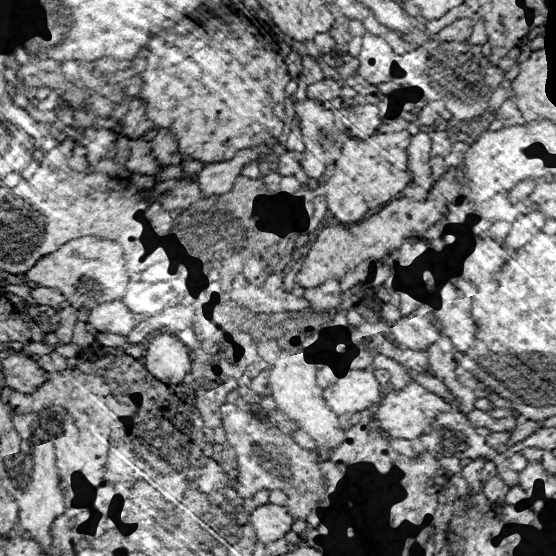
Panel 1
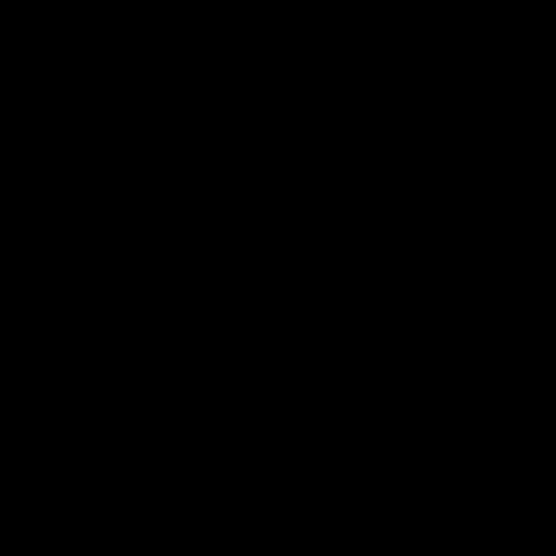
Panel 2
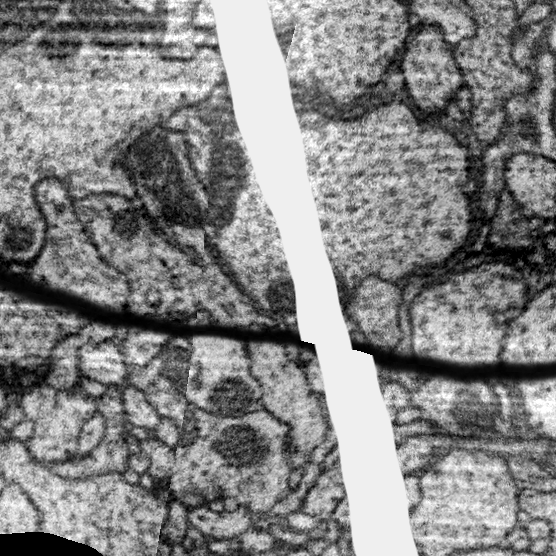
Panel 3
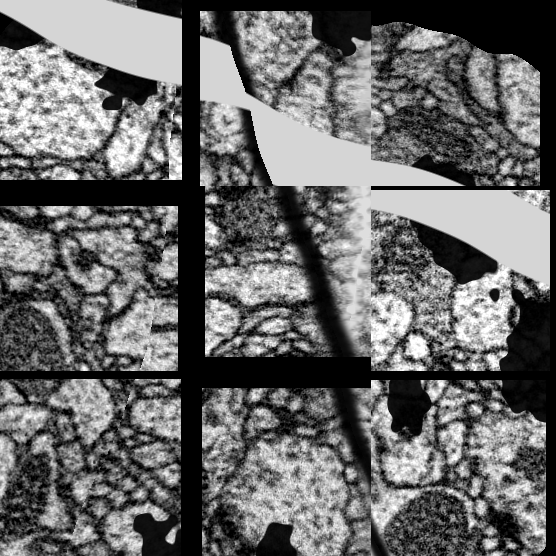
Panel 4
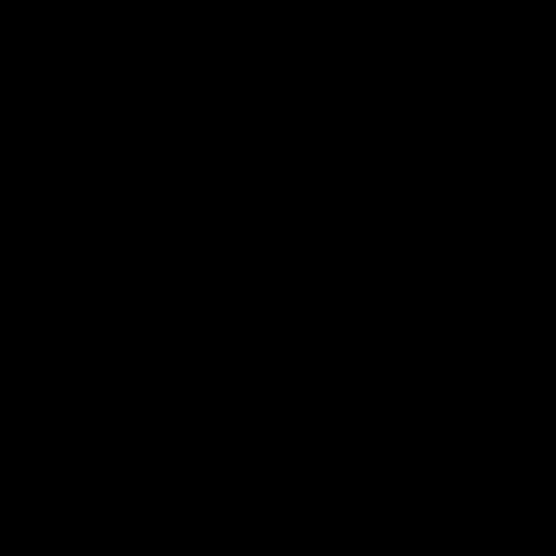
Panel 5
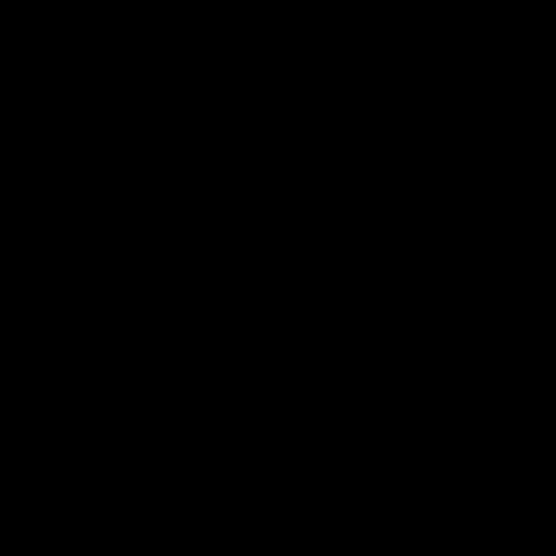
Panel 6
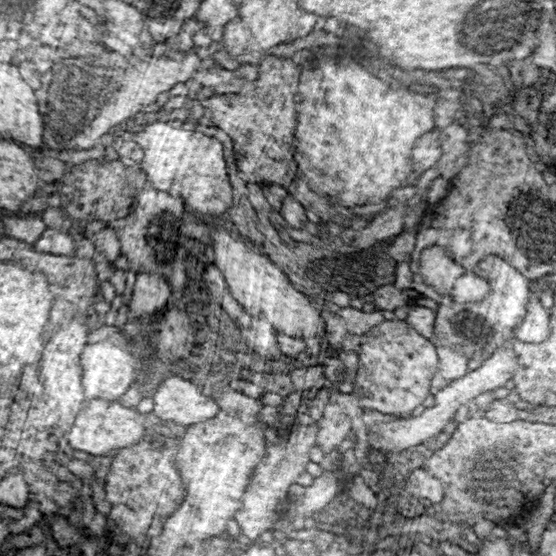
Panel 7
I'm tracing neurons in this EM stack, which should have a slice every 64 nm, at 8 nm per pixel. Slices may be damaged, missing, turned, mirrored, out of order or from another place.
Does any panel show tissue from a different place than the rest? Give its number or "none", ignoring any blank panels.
3

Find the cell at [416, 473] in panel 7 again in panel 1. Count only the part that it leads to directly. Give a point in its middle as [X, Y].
[104, 501]

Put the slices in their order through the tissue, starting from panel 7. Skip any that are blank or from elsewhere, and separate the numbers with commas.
7, 4, 1

